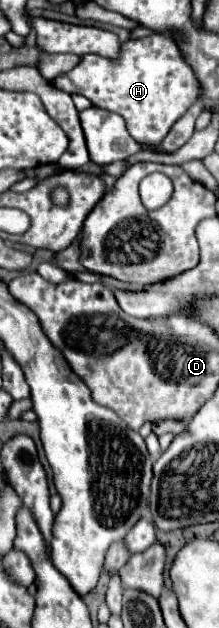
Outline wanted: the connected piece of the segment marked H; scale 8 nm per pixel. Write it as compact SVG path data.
M151 34L141 40L127 40L121 46L121 58L119 60L107 60L97 54L87 54L81 58L81 62L69 70L67 74L61 74L53 80L53 84L59 90L65 90L67 94L81 94L93 102L97 108L105 108L109 112L115 112L123 116L129 134L137 142L147 142L147 144L159 144L171 126L189 110L193 100L197 98L197 82L193 78L193 72L189 70L187 62L183 60L177 44L173 44L169 38Z

